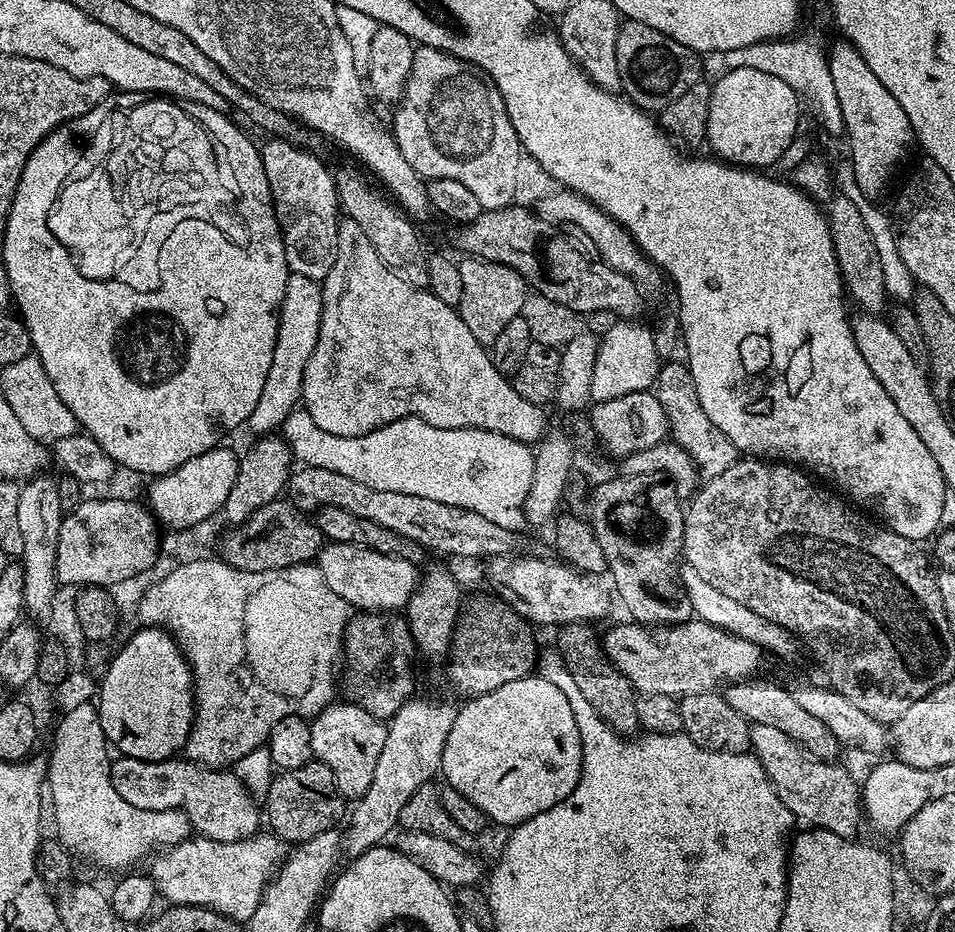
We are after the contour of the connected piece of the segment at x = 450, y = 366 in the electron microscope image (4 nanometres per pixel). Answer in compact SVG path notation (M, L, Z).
M347 218L341 219L340 229L338 230L338 242L336 243L336 259L345 262L350 269L336 265L331 268L330 274L322 281L324 288L322 320L319 323L318 342L314 346L314 353L310 354L310 361L306 362L306 370L303 372L302 397L303 411L314 418L314 426L326 430L326 434L338 434L339 436L361 436L367 432L373 432L375 428L380 428L383 424L389 424L403 417L418 416L426 419L430 426L439 428L449 428L458 430L459 428L477 428L478 430L490 430L494 434L502 434L506 438L514 438L522 443L532 446L544 436L546 426L544 426L544 408L538 404L530 403L518 390L514 390L511 379L503 376L494 366L489 349L483 344L479 344L470 334L466 327L466 322L462 322L459 311L452 308L444 300L439 300L436 296L431 296L430 291L423 288L415 288L402 282L388 266L382 262L376 250L370 244L366 235L362 234L361 227L358 223Z

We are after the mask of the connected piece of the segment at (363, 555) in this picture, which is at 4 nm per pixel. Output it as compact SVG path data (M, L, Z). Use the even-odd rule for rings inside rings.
M328 542L320 549L318 558L326 558L326 562L330 562L318 564L326 586L330 586L330 590L334 590L334 594L338 594L338 598L345 600L353 609L365 613L395 613L407 605L418 587L418 568L413 561L380 554L378 550Z

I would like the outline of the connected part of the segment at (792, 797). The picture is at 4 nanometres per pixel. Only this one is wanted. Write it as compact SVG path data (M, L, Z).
M752 725L751 751L756 761L766 770L766 778L774 786L778 798L792 812L797 821L805 820L805 825L813 829L825 828L839 836L855 837L865 823L862 788L850 773L839 768L839 763L820 760L811 756L800 744L794 743L782 730L774 726Z

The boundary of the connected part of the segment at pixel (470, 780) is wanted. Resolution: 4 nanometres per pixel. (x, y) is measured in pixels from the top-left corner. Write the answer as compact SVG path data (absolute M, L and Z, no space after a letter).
M538 674L523 676L514 682L506 682L506 686L498 686L498 690L490 690L481 696L473 696L467 702L461 703L459 708L464 711L464 716L459 716L460 720L454 718L454 726L450 726L452 740L446 738L448 752L442 750L440 772L448 768L448 773L443 775L444 780L452 776L447 787L458 790L458 794L468 792L466 798L470 798L470 802L474 802L474 806L478 806L478 810L484 811L488 808L484 815L492 812L488 819L493 825L515 826L526 822L530 818L550 810L550 806L558 806L558 802L562 802L578 786L578 778L582 774L582 738L578 734L578 722L574 722L574 710L570 710L570 702L566 702L566 694L562 694L562 690L558 690L558 686L554 686L554 682L550 682Z

